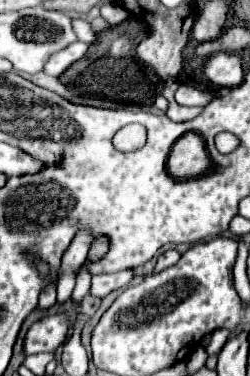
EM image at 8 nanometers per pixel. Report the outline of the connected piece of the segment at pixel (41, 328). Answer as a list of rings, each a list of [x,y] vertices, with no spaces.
[[[63,313],[49,315],[49,317],[33,323],[23,341],[25,355],[55,351],[57,347],[61,347],[67,341],[69,327],[71,327],[71,323],[69,323],[69,319],[63,319]]]

